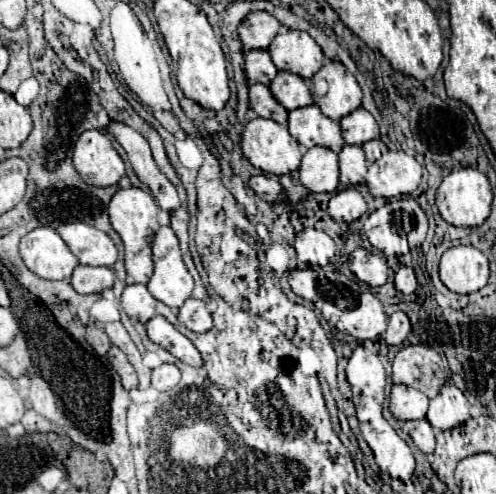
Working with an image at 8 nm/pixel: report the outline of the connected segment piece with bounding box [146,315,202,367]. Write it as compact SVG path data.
M162 315L152 317L146 323L146 331L148 331L148 337L150 337L152 343L156 343L158 347L166 349L168 353L172 353L174 357L178 357L186 365L192 365L192 367L200 367L202 365L202 357L200 357L198 349L192 345L192 341L188 337L184 337Z

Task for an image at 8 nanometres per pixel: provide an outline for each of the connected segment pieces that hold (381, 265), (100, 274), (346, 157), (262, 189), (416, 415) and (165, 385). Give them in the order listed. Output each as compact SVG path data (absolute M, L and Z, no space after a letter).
M356 249L350 253L348 261L350 271L366 285L370 287L380 287L388 279L388 265L382 257L366 251L366 249Z
M78 265L72 273L72 287L78 293L102 293L112 287L116 281L116 273L110 267L92 267Z
M344 145L342 151L338 153L338 157L340 157L340 183L342 183L342 187L362 183L368 173L368 161L364 157L362 147Z
M266 175L250 177L248 187L250 187L260 199L264 199L264 201L268 201L268 203L278 201L278 197L282 195L282 185L280 185L278 181L274 181L274 179L266 177Z
M394 385L390 393L390 413L398 421L424 419L428 411L428 397L412 387Z
M160 365L152 371L152 387L158 391L170 391L180 381L180 369L176 365Z

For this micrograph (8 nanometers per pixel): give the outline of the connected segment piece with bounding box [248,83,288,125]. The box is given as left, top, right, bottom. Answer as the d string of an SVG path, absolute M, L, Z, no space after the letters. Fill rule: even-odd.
M252 83L248 89L248 103L250 103L250 109L258 113L258 117L268 117L280 125L286 125L288 111L272 97L266 85Z

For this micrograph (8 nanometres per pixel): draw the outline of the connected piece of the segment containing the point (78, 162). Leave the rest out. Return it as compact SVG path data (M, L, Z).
M84 131L74 145L74 167L80 173L82 181L94 187L116 185L126 169L124 161L112 147L110 139L98 131Z

